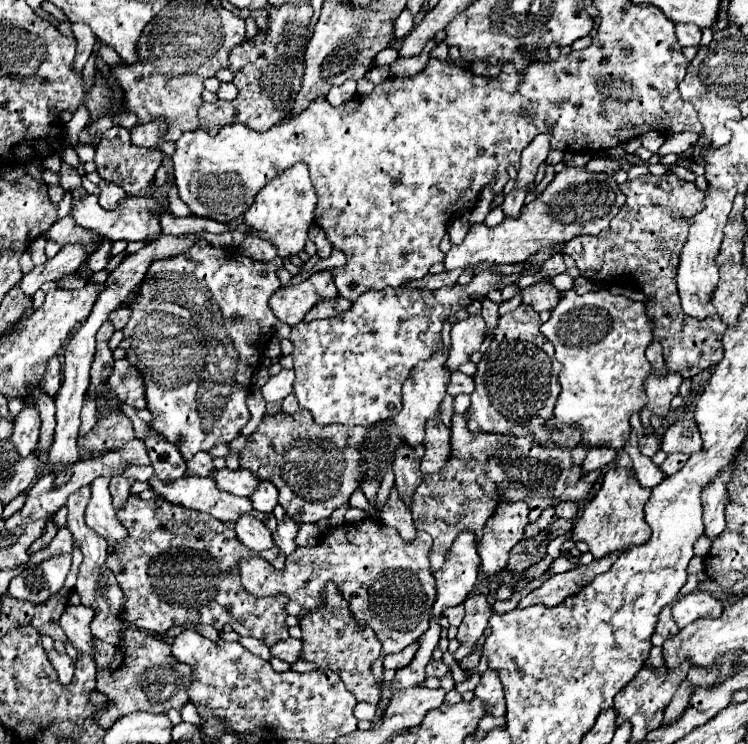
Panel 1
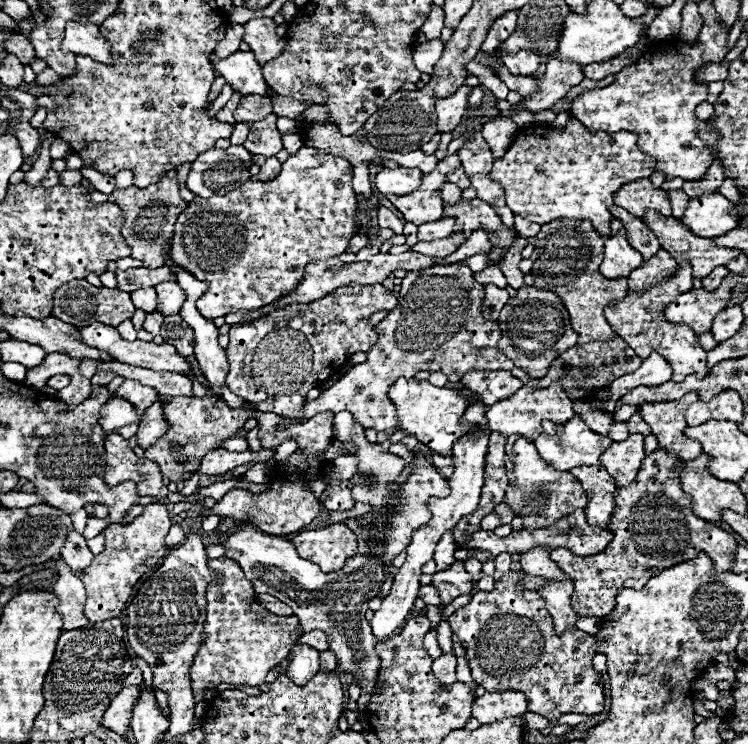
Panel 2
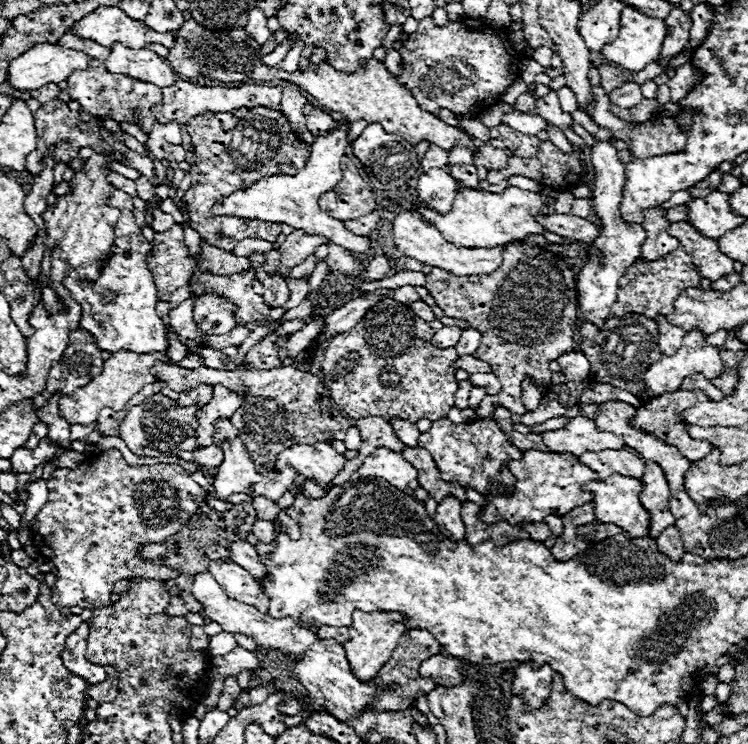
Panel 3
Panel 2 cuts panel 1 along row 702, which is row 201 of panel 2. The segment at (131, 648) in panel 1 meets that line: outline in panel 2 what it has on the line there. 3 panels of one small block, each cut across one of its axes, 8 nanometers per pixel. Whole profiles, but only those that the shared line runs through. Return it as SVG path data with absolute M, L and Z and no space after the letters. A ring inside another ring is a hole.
M164 178L158 184L152 184L148 188L116 188L110 196L108 202L114 202L122 208L126 214L124 226L122 226L122 236L126 238L128 246L132 248L132 258L142 260L146 268L160 268L164 264L164 244L172 238L174 234L174 224L180 212L188 206L180 194L178 194L178 180Z

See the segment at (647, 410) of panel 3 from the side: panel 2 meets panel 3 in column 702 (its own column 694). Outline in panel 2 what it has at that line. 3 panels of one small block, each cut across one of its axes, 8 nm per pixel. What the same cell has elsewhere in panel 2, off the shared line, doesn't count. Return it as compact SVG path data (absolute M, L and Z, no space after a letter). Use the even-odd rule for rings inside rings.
M688 392L682 400L676 402L646 402L640 406L640 416L652 428L652 434L658 440L658 448L680 456L682 460L694 460L702 454L700 444L696 440L688 440L682 434L686 428L684 412L694 400L698 400L696 392Z

